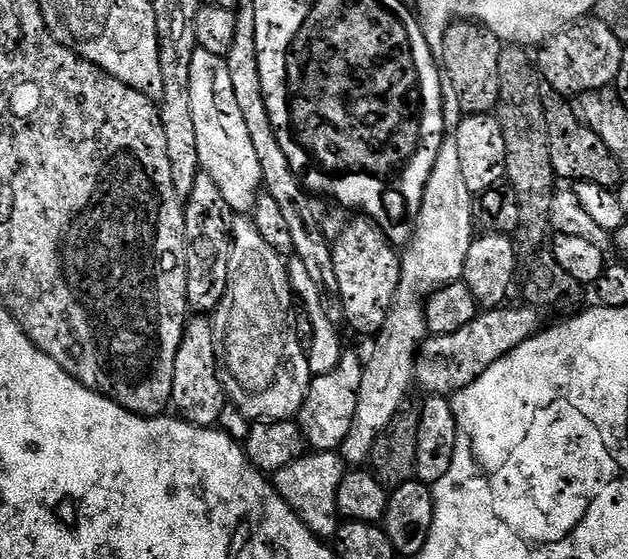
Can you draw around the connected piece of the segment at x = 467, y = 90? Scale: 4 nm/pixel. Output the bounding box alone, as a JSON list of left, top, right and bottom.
[436,21,504,125]

